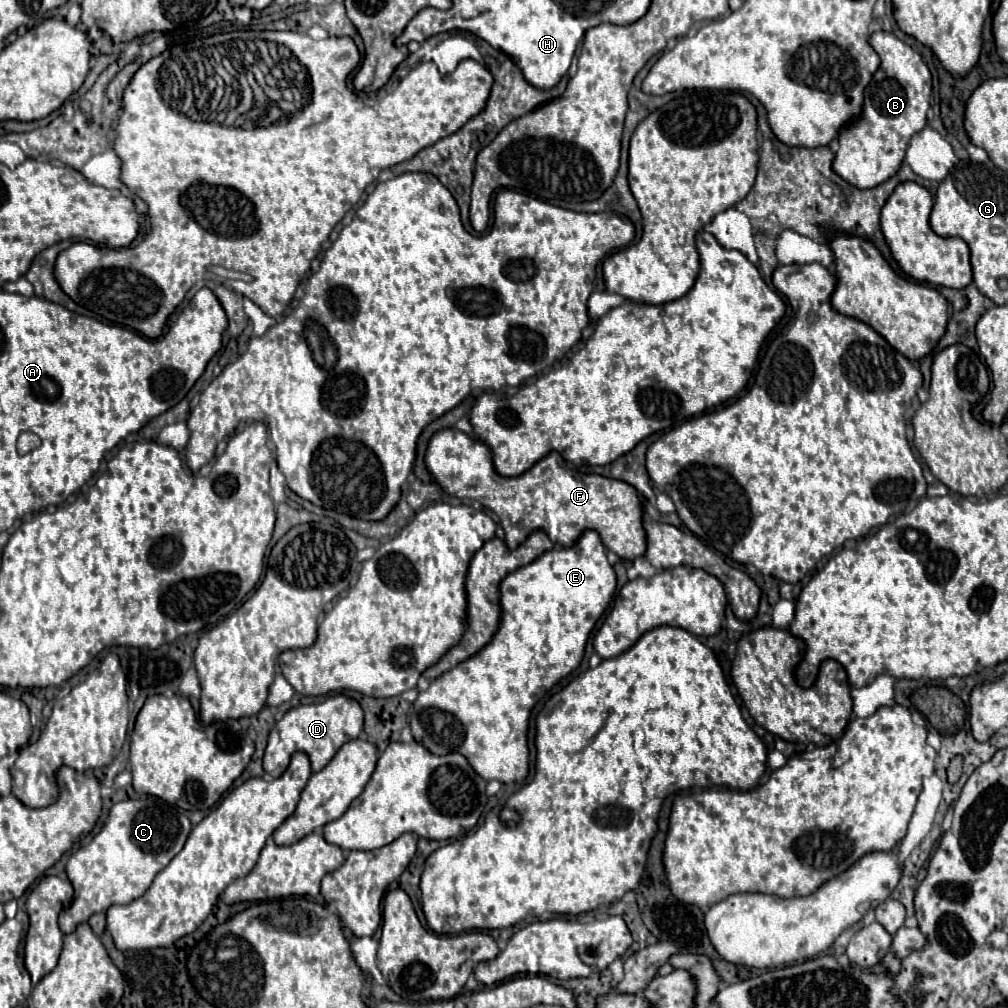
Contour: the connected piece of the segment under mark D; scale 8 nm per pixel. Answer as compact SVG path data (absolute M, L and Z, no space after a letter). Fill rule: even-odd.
M343 693L331 695L323 703L293 707L283 715L281 721L275 723L275 727L269 733L269 743L263 757L263 769L265 773L277 779L287 769L291 755L303 751L311 759L311 769L321 771L341 749L341 745L351 739L357 739L361 731L363 731L363 709L353 697L347 697Z

